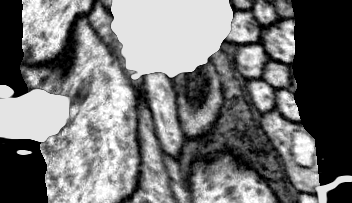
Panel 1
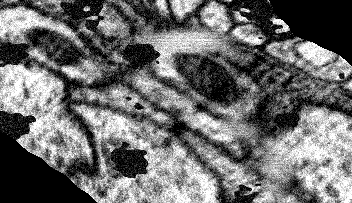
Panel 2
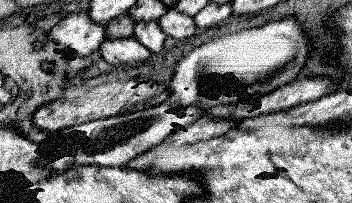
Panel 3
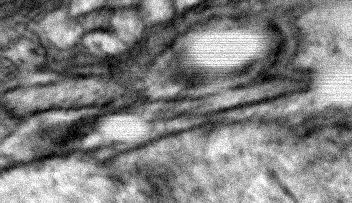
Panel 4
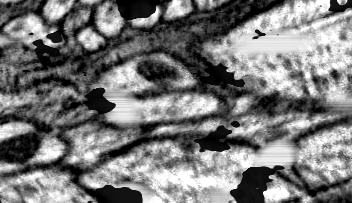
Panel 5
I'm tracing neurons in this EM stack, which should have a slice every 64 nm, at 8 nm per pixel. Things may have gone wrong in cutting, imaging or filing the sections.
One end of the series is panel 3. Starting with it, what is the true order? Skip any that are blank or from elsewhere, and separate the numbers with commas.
3, 4, 2, 1, 5

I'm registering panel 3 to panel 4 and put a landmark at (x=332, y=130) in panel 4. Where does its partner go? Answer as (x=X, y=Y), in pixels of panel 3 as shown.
(x=346, y=137)

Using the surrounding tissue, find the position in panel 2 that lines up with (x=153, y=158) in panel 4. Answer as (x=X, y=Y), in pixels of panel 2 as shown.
(x=122, y=129)

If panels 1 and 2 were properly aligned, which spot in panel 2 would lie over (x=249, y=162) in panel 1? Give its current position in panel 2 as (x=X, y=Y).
(x=280, y=89)

